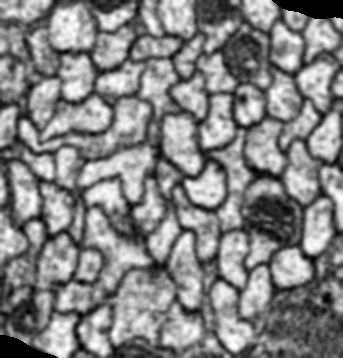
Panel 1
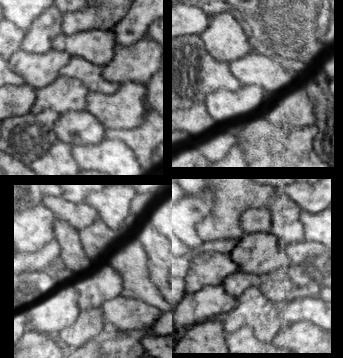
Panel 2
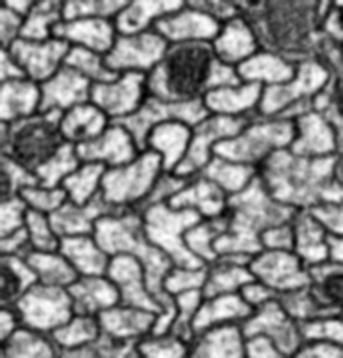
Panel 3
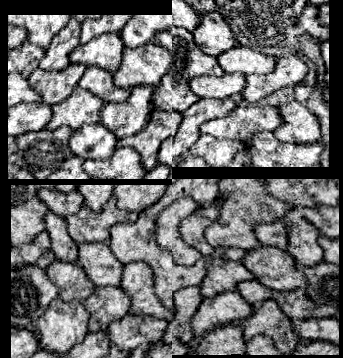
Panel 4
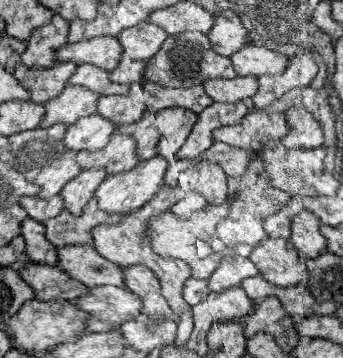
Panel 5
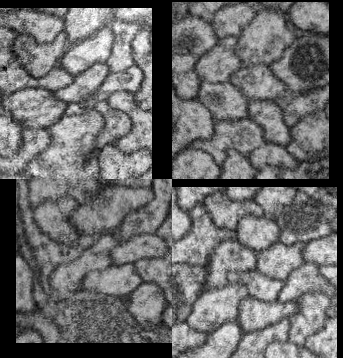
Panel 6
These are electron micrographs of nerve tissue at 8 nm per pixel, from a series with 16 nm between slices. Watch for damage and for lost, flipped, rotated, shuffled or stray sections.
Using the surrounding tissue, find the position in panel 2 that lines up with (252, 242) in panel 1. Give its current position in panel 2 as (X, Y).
(212, 87)

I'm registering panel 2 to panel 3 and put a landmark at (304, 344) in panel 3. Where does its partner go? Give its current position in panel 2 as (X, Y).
(283, 327)

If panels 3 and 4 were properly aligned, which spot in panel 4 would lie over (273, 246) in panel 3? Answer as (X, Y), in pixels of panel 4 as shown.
(266, 243)

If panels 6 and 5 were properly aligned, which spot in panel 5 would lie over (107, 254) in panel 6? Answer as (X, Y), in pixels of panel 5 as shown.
(261, 89)

